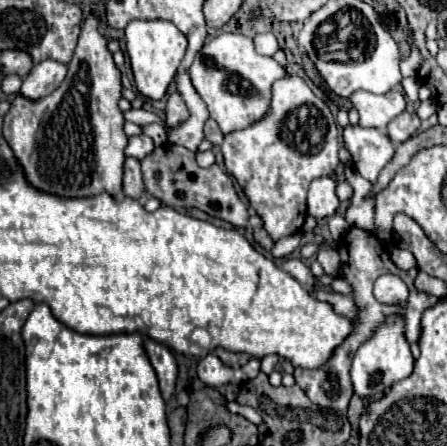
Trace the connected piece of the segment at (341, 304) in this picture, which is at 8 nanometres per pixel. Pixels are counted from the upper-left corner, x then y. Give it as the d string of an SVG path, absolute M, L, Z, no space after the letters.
M324 290L316 292L316 298L322 298L326 302L330 302L334 306L334 310L338 310L338 314L350 318L350 320L358 320L358 306L352 302L350 296L340 296L340 294L326 294Z

